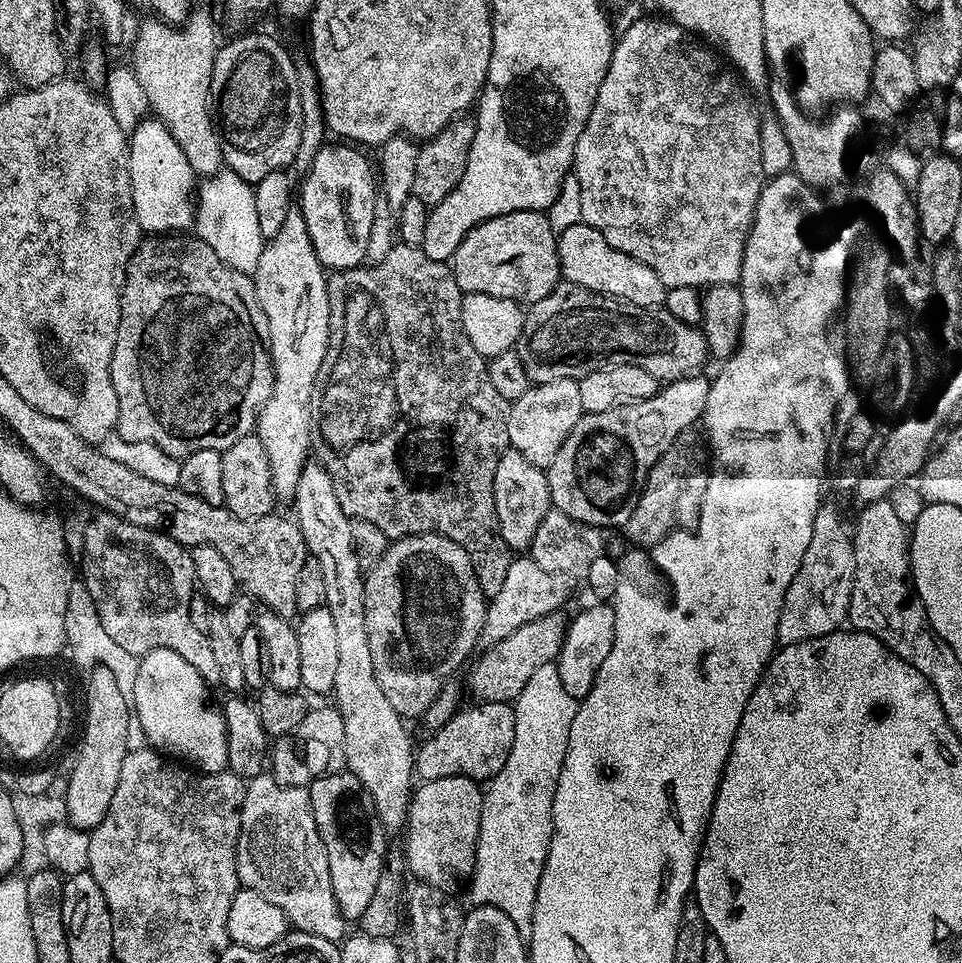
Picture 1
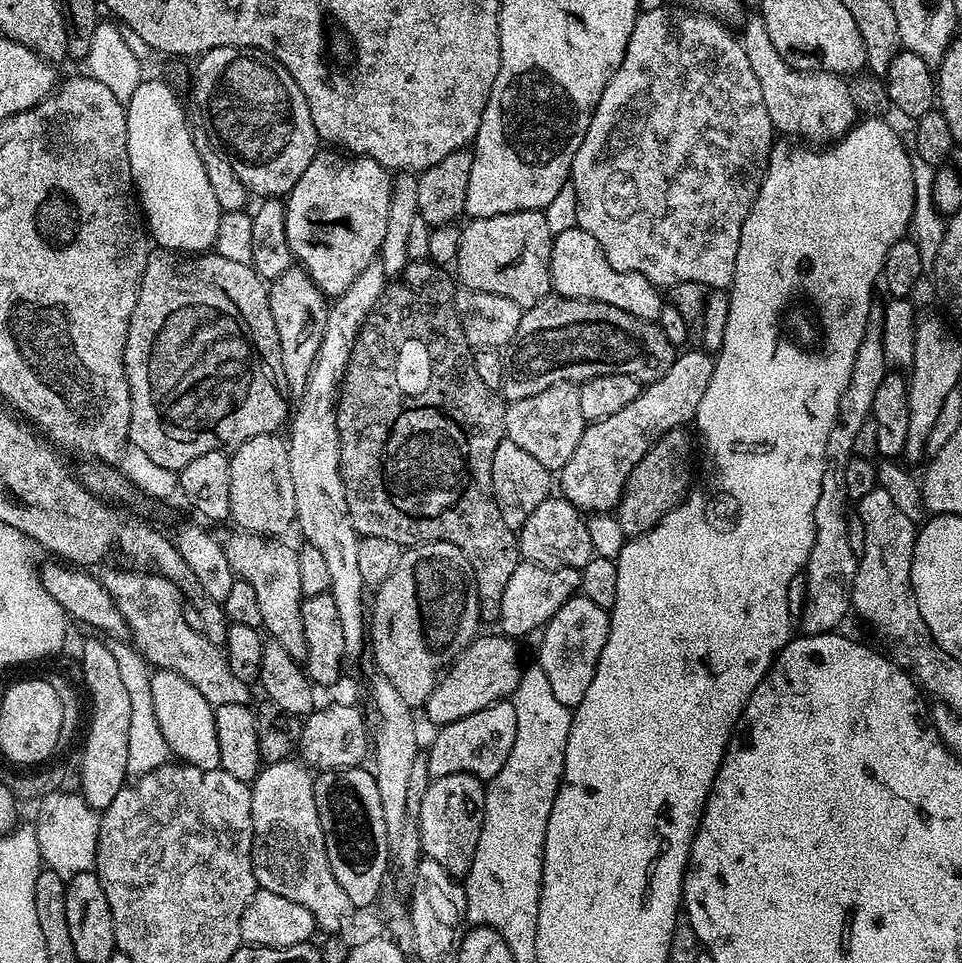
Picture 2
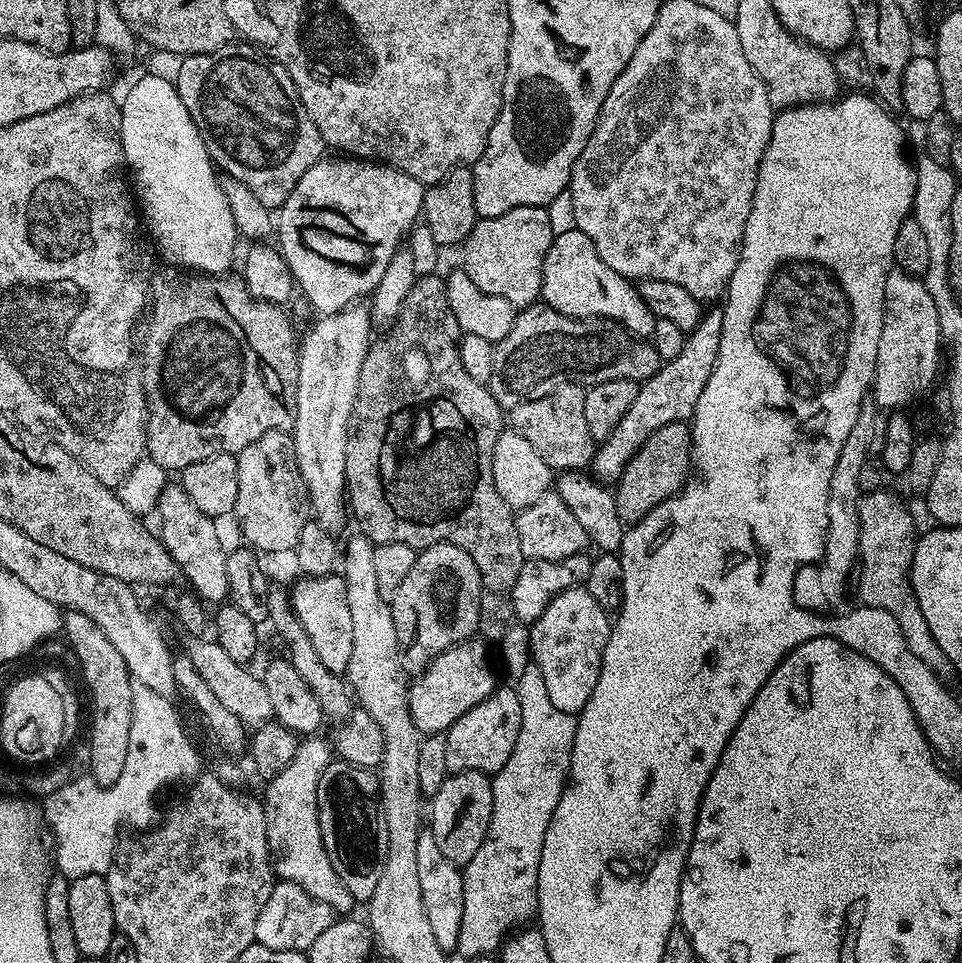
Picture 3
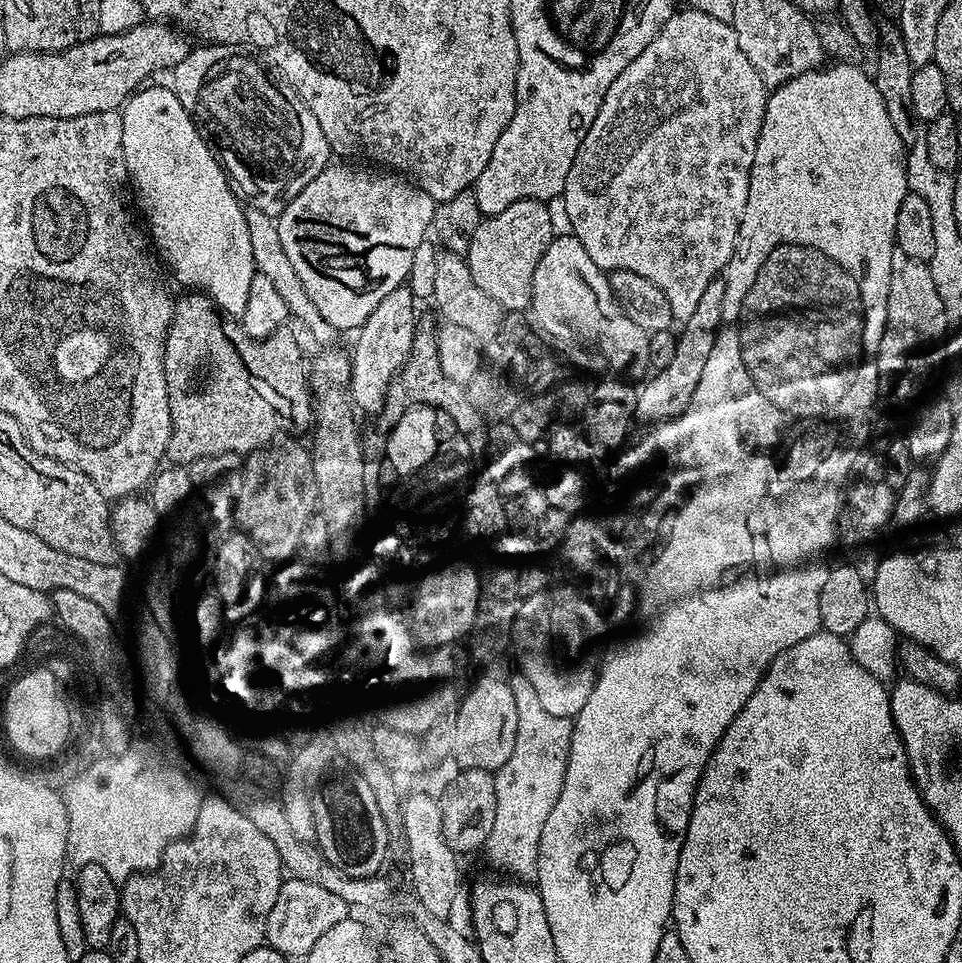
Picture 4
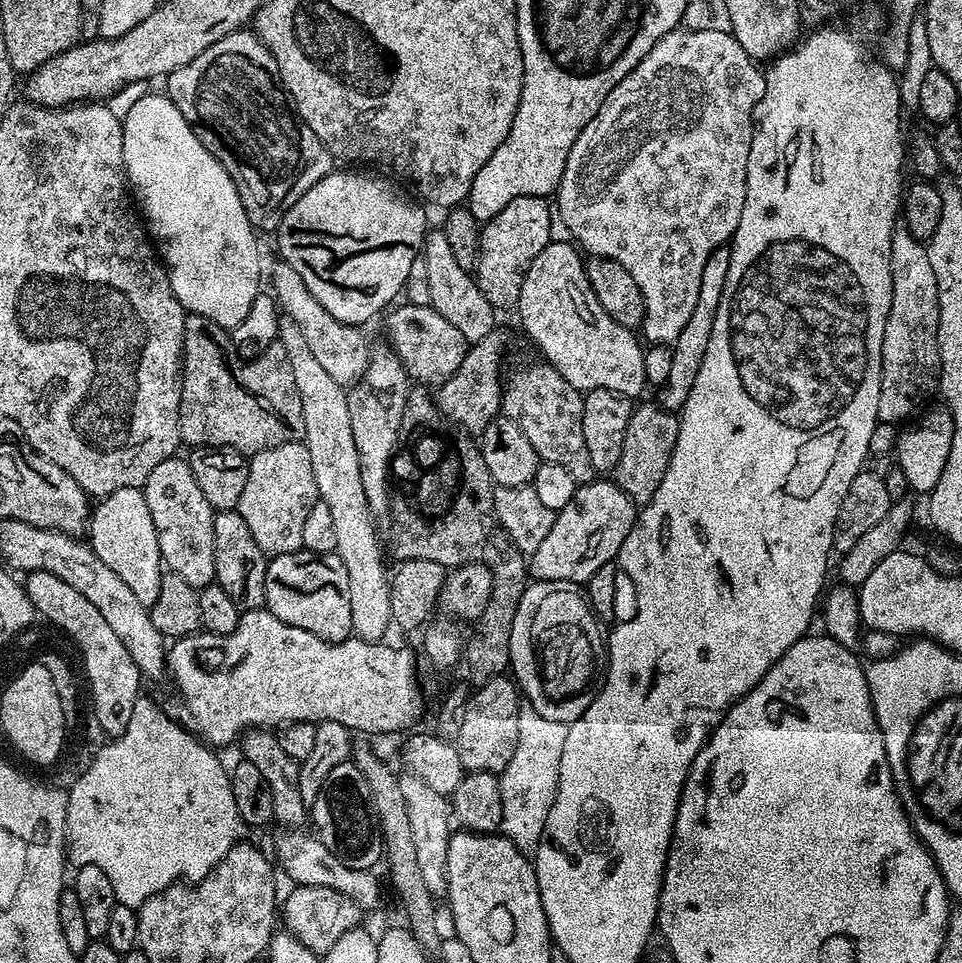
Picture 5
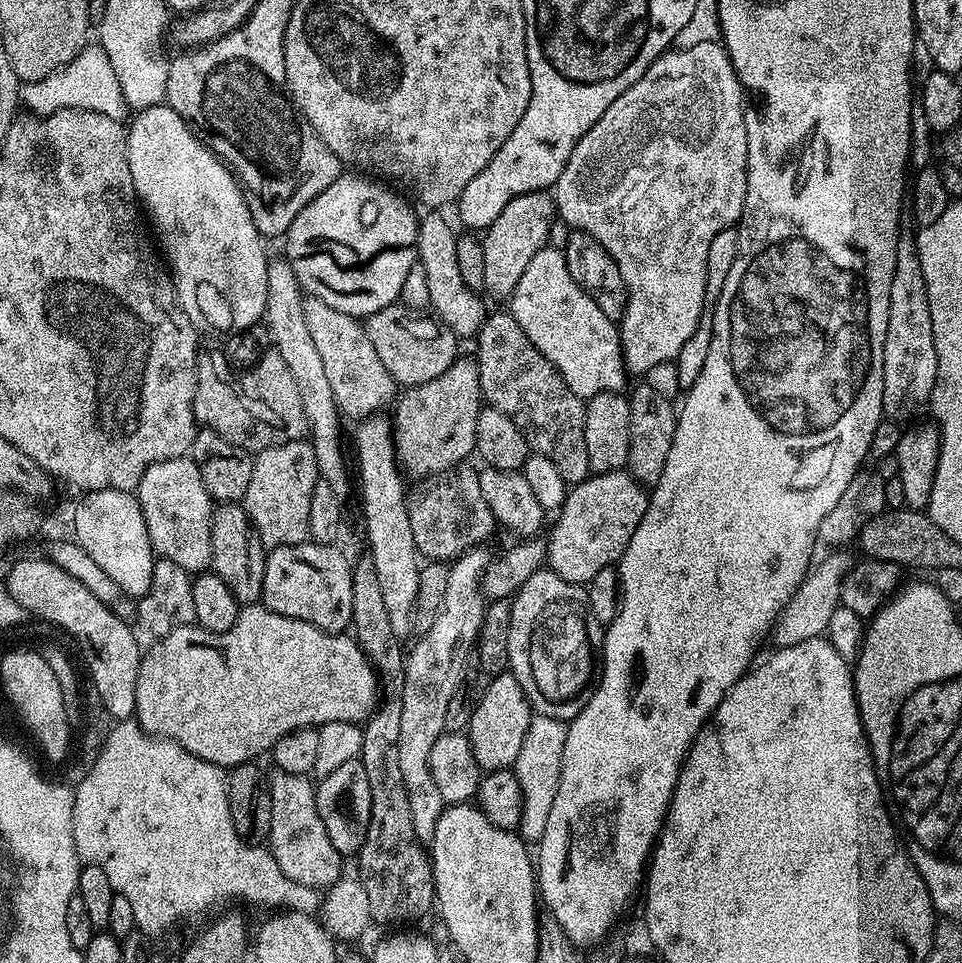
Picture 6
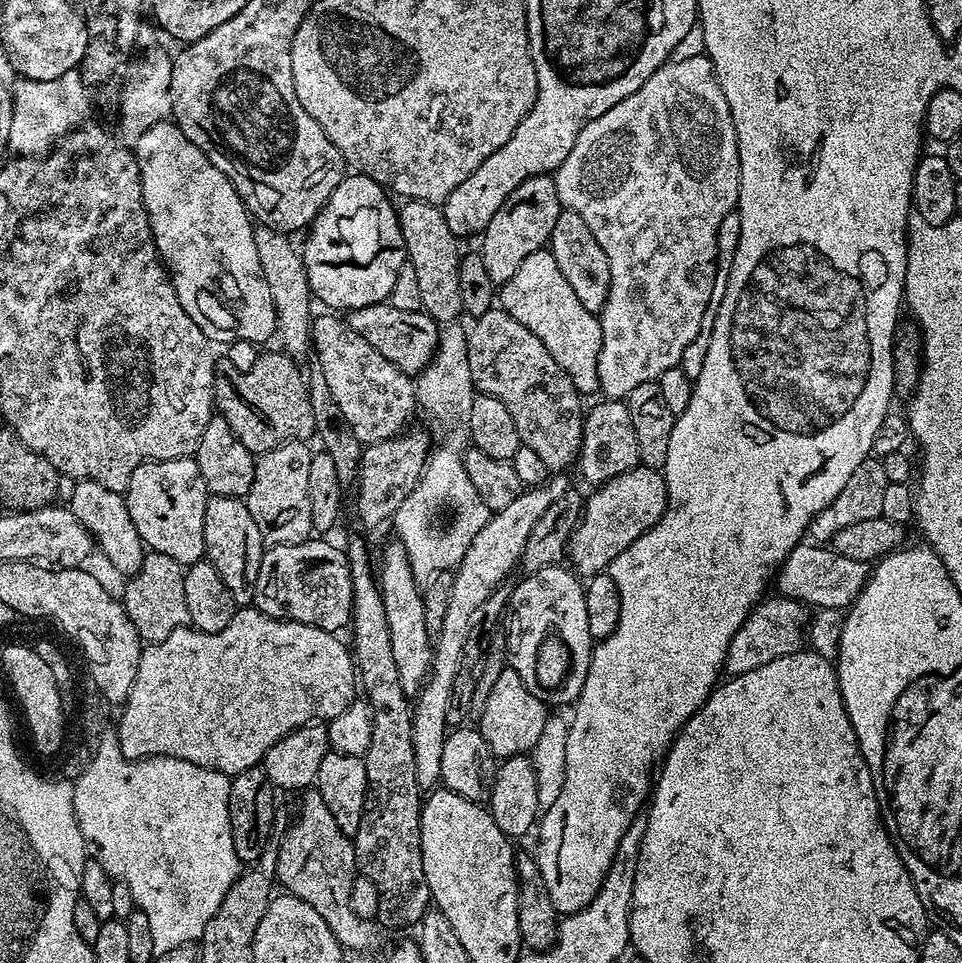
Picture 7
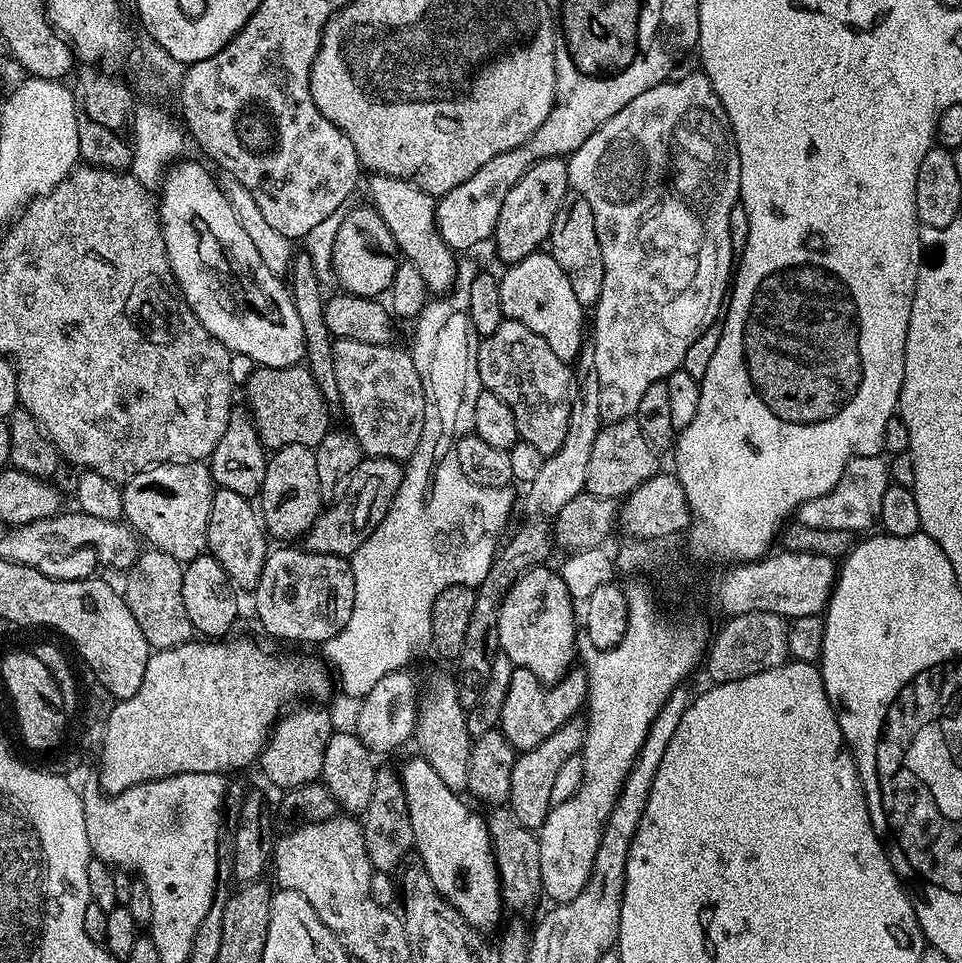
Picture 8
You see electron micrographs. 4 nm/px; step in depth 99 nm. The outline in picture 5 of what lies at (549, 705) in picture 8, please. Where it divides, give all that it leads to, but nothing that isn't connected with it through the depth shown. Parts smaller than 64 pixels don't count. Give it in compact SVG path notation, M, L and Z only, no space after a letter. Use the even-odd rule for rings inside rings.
M504 674L494 677L485 685L477 687L469 695L468 704L464 708L466 714L462 717L462 731L459 732L458 738L454 742L456 753L462 762L465 773L494 772L499 774L508 765L510 758L514 758L514 746L518 746L518 710L521 703L522 696L517 685Z

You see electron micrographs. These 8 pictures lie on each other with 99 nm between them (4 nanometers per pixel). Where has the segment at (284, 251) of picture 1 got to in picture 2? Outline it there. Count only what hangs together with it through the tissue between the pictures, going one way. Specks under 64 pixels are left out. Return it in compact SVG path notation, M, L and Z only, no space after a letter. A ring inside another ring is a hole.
M299 266L288 268L284 274L271 281L268 297L270 314L274 314L274 326L278 326L278 342L282 346L282 370L288 391L292 394L303 393L322 342L329 301L319 286L309 278L308 273Z

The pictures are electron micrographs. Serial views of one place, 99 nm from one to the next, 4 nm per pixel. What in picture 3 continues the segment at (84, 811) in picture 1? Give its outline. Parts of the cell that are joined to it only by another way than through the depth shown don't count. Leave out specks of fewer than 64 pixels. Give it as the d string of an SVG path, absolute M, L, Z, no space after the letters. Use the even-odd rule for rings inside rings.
M65 611L62 616L62 636L68 639L72 647L71 655L84 660L82 670L86 670L88 680L91 680L92 691L96 696L96 733L93 745L93 760L96 774L100 780L116 780L120 775L121 764L126 760L130 750L129 737L129 703L132 700L132 675L128 672L126 662L122 662L122 654L118 654L110 637L98 627L98 622L86 618L81 612Z

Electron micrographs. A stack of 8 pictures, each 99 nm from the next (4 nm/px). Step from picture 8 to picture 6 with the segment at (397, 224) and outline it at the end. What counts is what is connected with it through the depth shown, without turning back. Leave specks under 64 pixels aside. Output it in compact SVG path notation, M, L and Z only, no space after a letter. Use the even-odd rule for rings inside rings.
M424 214L418 220L416 229L416 255L422 270L426 270L428 289L430 289L431 311L436 319L443 324L458 338L475 337L484 325L486 309L480 299L481 293L470 290L466 282L462 282L462 273L458 270L458 246L456 238L457 229L454 230L440 214Z

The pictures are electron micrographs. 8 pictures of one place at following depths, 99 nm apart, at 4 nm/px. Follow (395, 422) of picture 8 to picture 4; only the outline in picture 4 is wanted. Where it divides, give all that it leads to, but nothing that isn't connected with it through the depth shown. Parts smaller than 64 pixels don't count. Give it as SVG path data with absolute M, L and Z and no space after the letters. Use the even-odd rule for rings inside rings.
M251 206L245 207L244 217L246 218L246 230L250 230L250 250L254 250L256 271L266 274L266 278L270 278L270 282L286 302L289 317L296 319L297 316L308 327L309 334L320 343L318 345L331 345L335 341L332 339L338 336L337 329L332 328L330 322L326 322L326 318L322 318L322 314L318 314L318 306L314 306L314 302L310 302L310 294L306 294L306 286L302 286L302 278L298 278L298 273L290 263L290 258L286 258L286 250L282 250L282 238L278 238L277 217L262 214L262 210Z

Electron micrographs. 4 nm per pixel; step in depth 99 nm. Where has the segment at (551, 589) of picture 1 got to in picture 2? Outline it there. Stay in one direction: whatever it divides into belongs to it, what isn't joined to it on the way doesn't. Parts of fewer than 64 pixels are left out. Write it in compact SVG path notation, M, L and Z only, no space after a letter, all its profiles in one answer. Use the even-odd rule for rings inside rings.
M522 562L506 583L506 590L502 595L502 610L498 621L498 628L509 638L521 638L539 633L571 596L577 595L580 589L581 569L578 568L547 568L537 564Z

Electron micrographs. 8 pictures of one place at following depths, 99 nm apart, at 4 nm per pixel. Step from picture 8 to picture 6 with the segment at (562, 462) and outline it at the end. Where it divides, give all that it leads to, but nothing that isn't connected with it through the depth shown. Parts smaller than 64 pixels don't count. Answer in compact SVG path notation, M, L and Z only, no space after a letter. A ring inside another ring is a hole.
M484 546L471 548L451 561L446 578L446 595L442 598L442 606L438 606L434 626L430 626L426 634L416 636L416 645L406 652L398 763L402 770L406 799L410 804L414 834L420 842L432 841L434 826L438 826L438 818L442 818L446 807L434 782L434 774L430 774L430 750L434 748L434 742L438 742L438 738L445 733L444 723L450 698L461 691L464 667L467 666L468 659L473 659L477 647L477 636L486 607L486 597L480 591L480 579L490 563L486 549Z

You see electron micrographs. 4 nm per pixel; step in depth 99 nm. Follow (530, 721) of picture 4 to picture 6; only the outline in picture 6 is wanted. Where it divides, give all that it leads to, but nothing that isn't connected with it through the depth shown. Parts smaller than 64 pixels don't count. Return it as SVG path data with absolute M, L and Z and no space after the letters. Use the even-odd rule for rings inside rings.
M539 714L533 715L526 738L522 741L522 750L514 771L522 794L522 814L520 815L519 835L528 842L539 842L546 834L546 818L550 818L550 806L554 806L554 794L558 794L558 782L562 770L562 750L566 746L568 724L558 718Z

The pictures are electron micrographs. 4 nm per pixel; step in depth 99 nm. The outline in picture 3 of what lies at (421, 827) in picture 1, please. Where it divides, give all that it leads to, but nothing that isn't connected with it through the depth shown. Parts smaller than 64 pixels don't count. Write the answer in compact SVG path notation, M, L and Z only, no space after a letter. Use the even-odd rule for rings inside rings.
M453 772L442 782L442 790L431 796L430 804L432 804L430 831L434 834L434 842L438 842L438 850L442 850L442 854L446 854L446 858L450 858L450 862L458 866L468 864L470 858L478 854L478 846L482 846L486 830L490 826L490 814L494 806L491 779L482 772Z

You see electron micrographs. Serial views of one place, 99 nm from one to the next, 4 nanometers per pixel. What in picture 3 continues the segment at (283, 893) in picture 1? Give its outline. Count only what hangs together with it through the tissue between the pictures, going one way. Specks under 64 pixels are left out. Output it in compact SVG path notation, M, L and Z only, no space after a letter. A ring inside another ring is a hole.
M313 734L301 739L294 758L290 758L286 767L267 781L268 789L262 795L262 803L268 853L272 859L273 873L280 880L300 884L306 894L318 898L318 902L326 902L333 913L348 914L354 907L354 901L350 890L346 890L346 882L342 882L334 866L330 866L318 822L318 778L322 778L322 770L326 770L326 766L334 759L331 743L322 737L323 735Z

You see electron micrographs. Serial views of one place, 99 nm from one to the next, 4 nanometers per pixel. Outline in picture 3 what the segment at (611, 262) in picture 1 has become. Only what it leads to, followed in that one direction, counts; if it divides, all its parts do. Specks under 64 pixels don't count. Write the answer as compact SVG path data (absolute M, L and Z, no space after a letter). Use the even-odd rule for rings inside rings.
M576 227L568 233L552 237L542 270L540 294L543 303L566 316L573 316L575 320L598 316L602 320L618 321L637 338L651 338L654 334L656 315L646 306L646 302L642 302L637 285L627 276L618 274L618 270L610 270L610 266L598 258L594 242L590 242L590 238L586 238L586 234Z

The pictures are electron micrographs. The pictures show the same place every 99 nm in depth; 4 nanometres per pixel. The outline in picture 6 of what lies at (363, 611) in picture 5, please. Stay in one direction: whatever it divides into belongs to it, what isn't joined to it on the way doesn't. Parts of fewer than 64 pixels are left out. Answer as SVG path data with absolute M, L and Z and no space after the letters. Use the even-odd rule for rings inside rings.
M287 258L269 259L266 270L266 310L264 311L263 325L268 330L271 347L286 361L286 366L290 366L290 375L294 377L294 382L298 386L298 394L302 394L302 410L306 410L308 419L308 431L310 433L310 443L316 455L316 465L320 471L320 479L326 481L330 490L341 498L347 497L348 492L348 472L350 476L350 464L344 461L344 448L340 445L340 420L342 413L336 407L334 390L330 390L330 382L326 378L326 369L322 366L322 361L318 355L318 350L314 347L314 342L306 326L306 314L302 314L305 293L300 287L298 278L290 266Z

